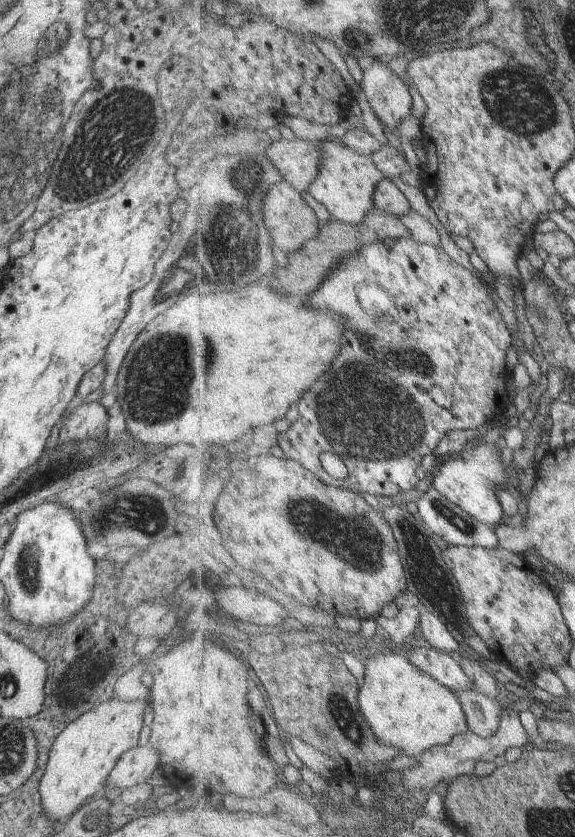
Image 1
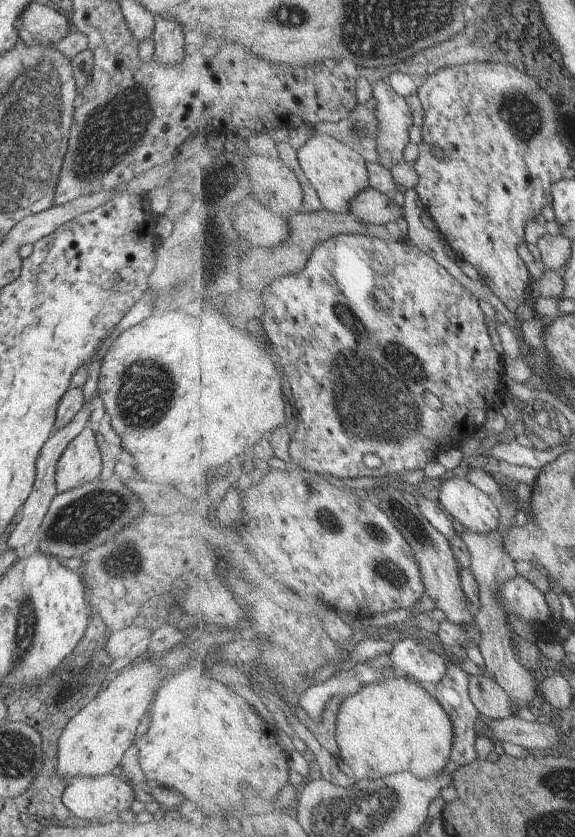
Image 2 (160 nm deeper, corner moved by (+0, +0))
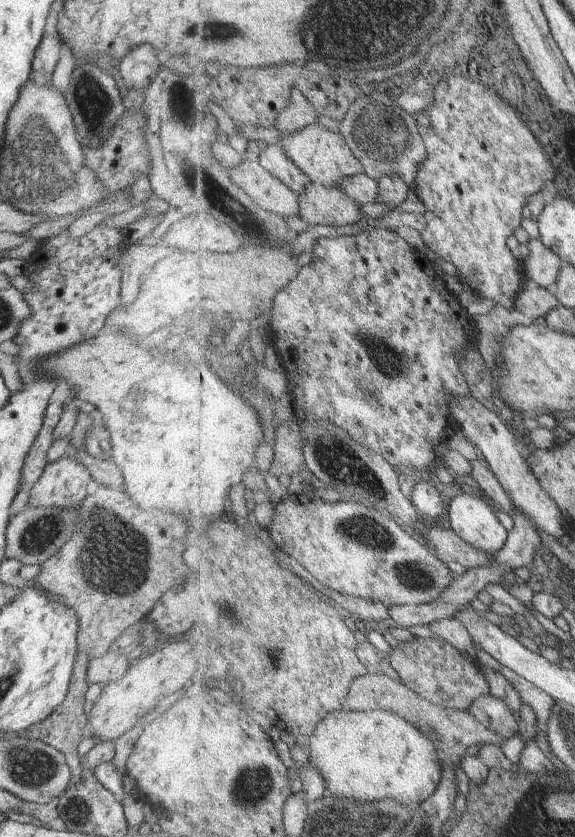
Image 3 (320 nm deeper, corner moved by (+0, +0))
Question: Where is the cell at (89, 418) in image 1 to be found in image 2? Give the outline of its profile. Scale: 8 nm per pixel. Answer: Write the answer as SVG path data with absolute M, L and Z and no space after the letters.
M89 424L81 434L68 444L56 468L56 490L67 492L101 475L101 455L94 434L95 426Z

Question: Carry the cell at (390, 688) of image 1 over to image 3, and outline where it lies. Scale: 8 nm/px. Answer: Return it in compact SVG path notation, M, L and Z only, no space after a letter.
M337 711L319 724L310 740L311 762L323 776L325 796L361 803L381 803L392 799L414 809L436 794L444 776L440 760L445 757L441 751L436 750L428 736L424 736L410 722L391 711Z

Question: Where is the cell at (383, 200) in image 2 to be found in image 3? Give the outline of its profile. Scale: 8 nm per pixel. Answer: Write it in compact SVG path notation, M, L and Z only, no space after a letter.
M310 183L300 200L299 215L311 226L346 226L369 218L360 210L360 202L352 200L341 189Z

